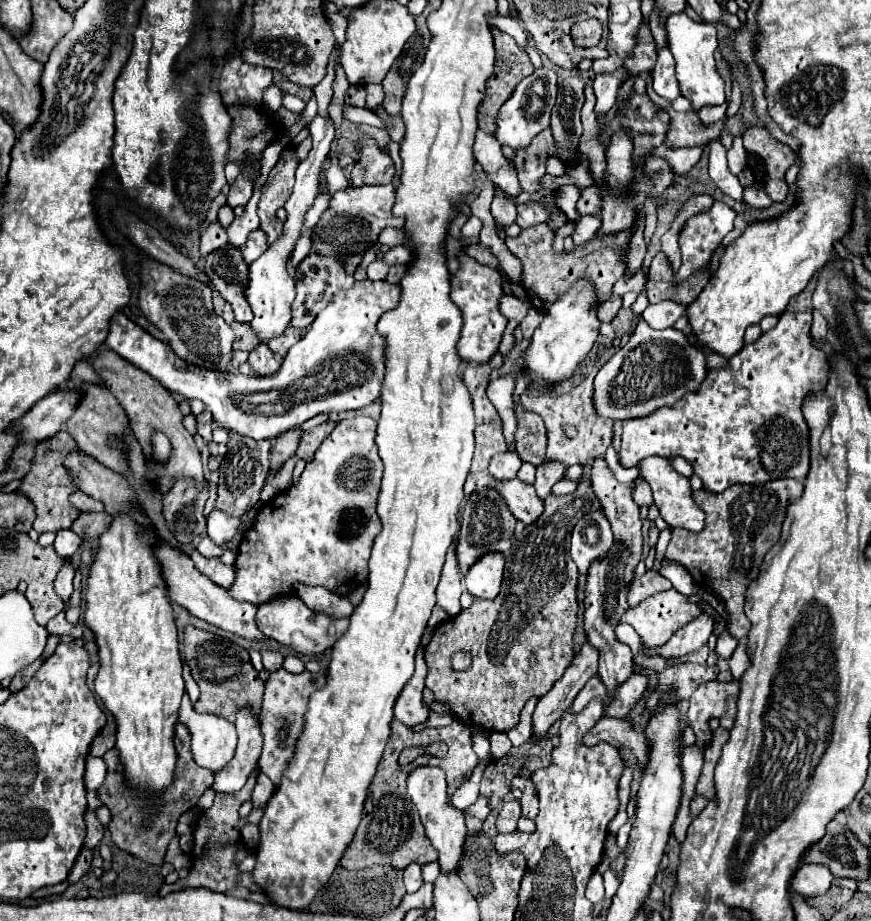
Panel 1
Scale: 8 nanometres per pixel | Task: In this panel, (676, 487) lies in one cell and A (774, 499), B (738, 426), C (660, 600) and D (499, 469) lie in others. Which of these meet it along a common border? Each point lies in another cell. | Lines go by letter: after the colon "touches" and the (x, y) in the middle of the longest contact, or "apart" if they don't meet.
A: touches (704, 514)
B: touches (652, 455)
C: apart
D: apart

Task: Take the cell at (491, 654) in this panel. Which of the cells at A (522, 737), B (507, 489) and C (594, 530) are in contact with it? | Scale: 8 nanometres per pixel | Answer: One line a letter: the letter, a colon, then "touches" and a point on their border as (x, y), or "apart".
A: touches (520, 713)
B: touches (539, 516)
C: touches (570, 537)

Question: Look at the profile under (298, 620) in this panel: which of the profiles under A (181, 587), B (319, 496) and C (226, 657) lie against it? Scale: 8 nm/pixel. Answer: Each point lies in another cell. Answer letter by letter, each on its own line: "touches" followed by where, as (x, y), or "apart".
A: touches (258, 625)
B: touches (278, 600)
C: apart

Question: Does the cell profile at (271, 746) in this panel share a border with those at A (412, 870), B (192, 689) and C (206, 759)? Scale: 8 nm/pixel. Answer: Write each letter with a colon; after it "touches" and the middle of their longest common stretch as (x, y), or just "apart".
A: apart
B: apart
C: apart

